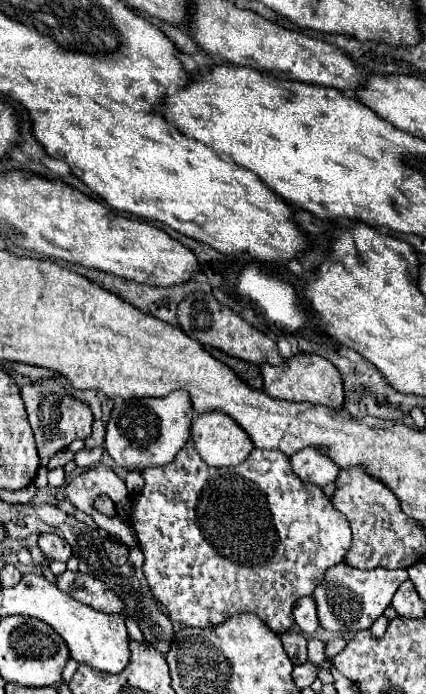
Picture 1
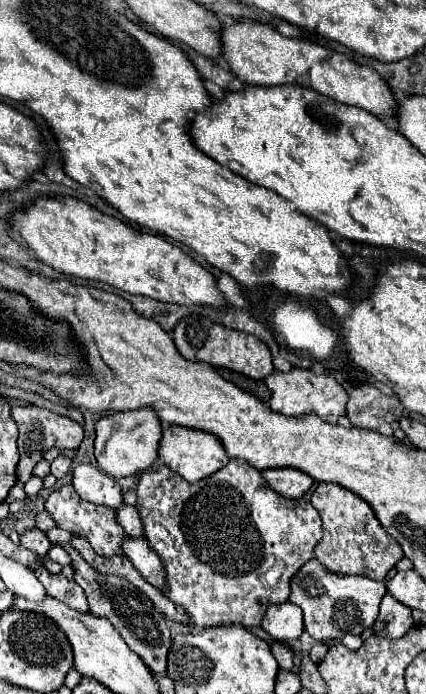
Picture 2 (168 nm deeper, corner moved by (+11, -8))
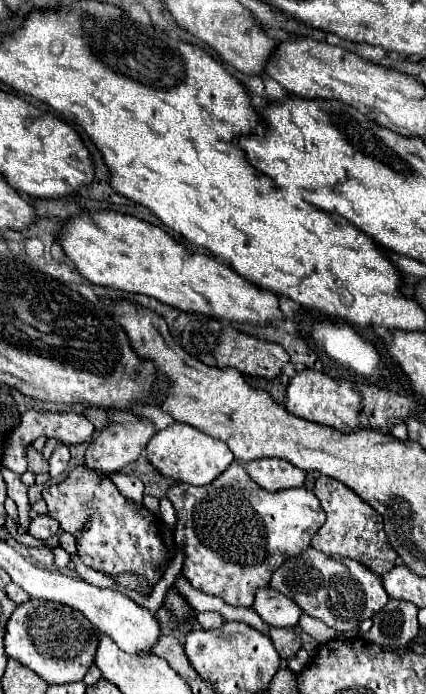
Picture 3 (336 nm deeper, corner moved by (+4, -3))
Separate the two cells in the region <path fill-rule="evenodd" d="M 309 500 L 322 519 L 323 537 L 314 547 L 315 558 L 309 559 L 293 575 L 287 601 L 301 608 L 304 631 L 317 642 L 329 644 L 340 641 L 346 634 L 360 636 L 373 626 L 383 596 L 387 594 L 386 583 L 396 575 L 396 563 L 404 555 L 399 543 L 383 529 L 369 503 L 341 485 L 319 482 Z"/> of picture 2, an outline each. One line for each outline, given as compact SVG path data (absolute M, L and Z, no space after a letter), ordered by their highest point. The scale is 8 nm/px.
M319 482L309 500L322 519L323 529L323 537L314 547L314 555L329 571L383 581L389 570L403 559L399 543L383 529L369 503L361 497L341 485Z
M313 558L293 575L287 601L301 608L304 631L314 640L326 644L335 643L346 634L360 636L373 626L379 615L383 596L387 594L386 583L394 575L396 575L395 568L389 570L383 581L369 579L364 575L342 575L329 571L317 558Z

